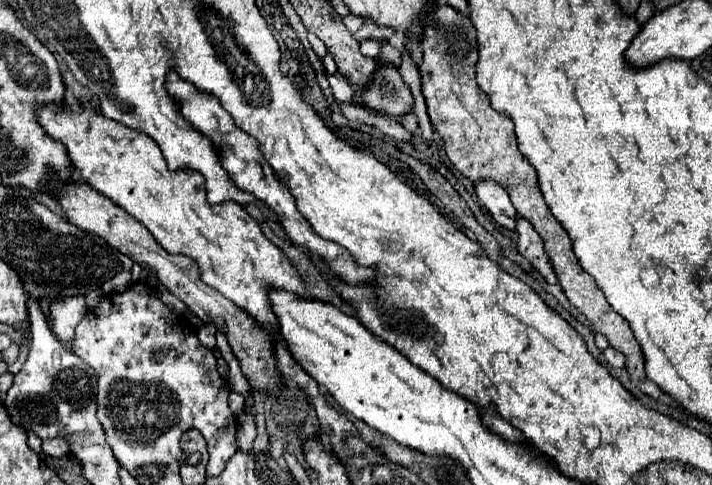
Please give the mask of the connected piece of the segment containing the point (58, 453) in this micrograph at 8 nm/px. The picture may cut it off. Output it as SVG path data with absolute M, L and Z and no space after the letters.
M47 439L41 443L41 451L47 457L63 457L69 453L69 445L65 439Z

